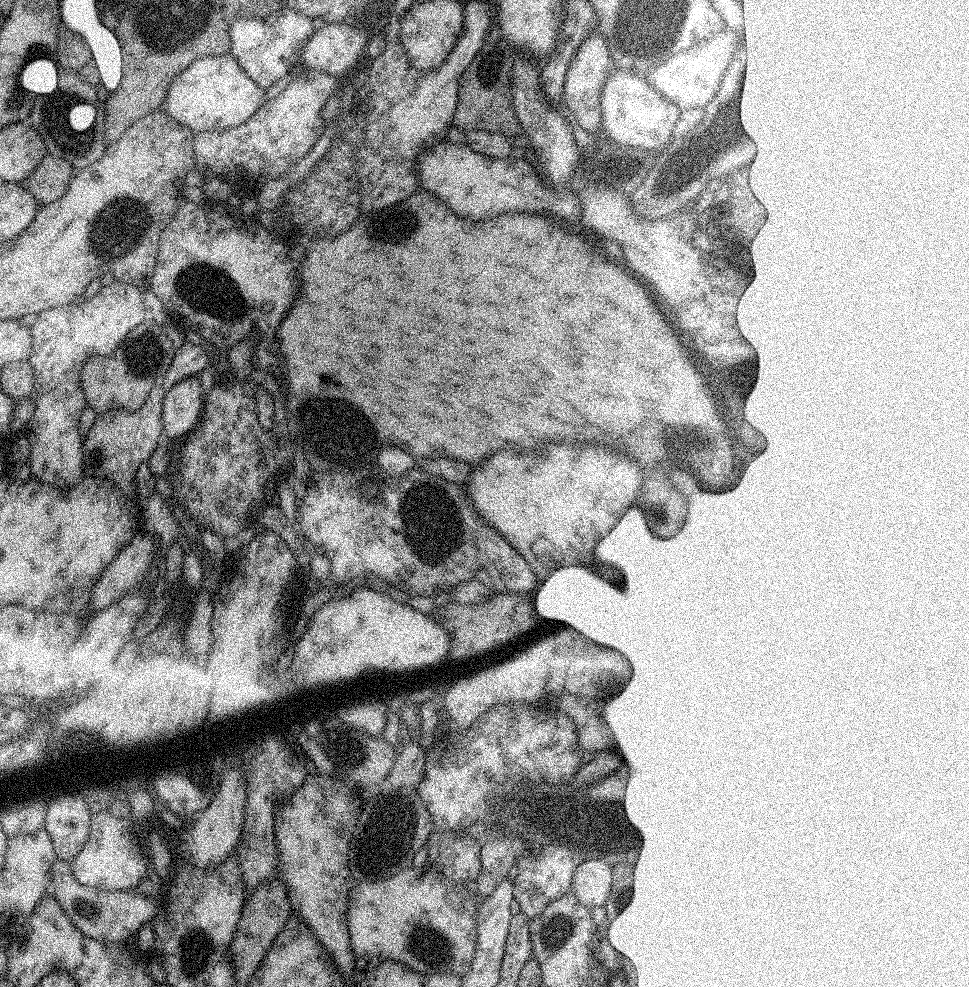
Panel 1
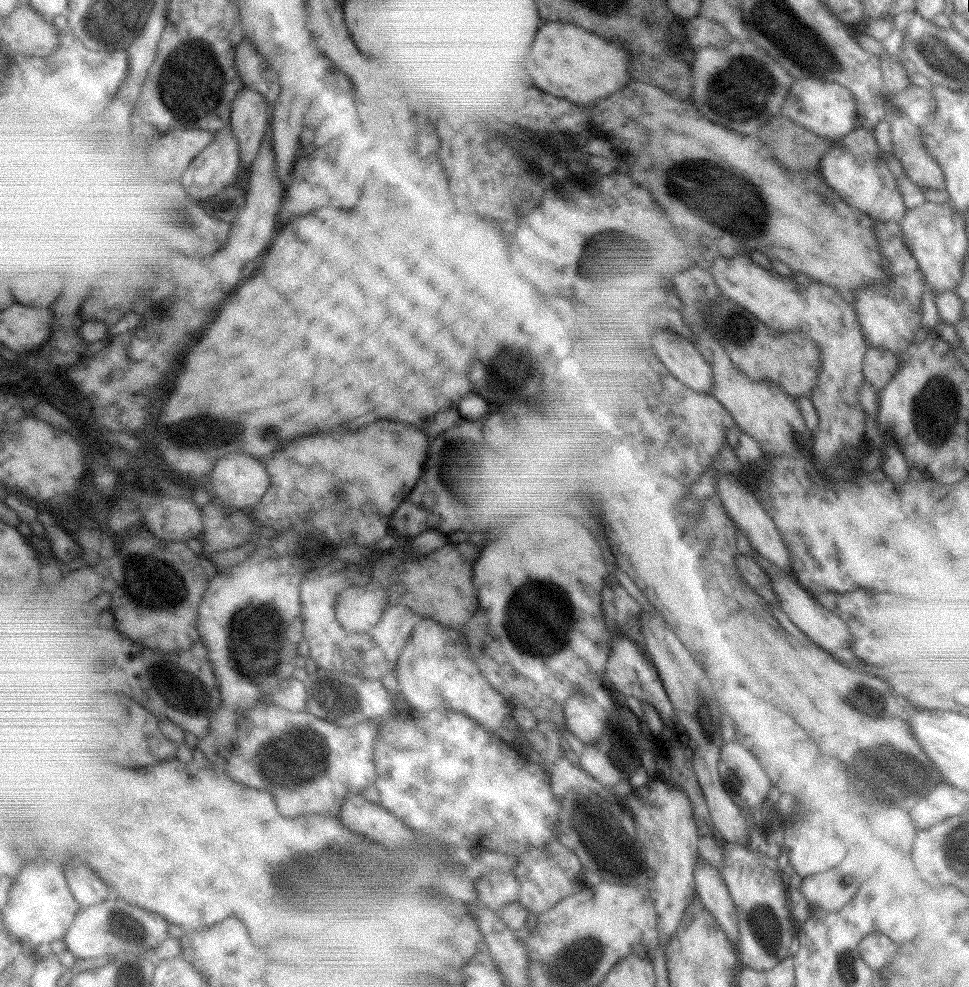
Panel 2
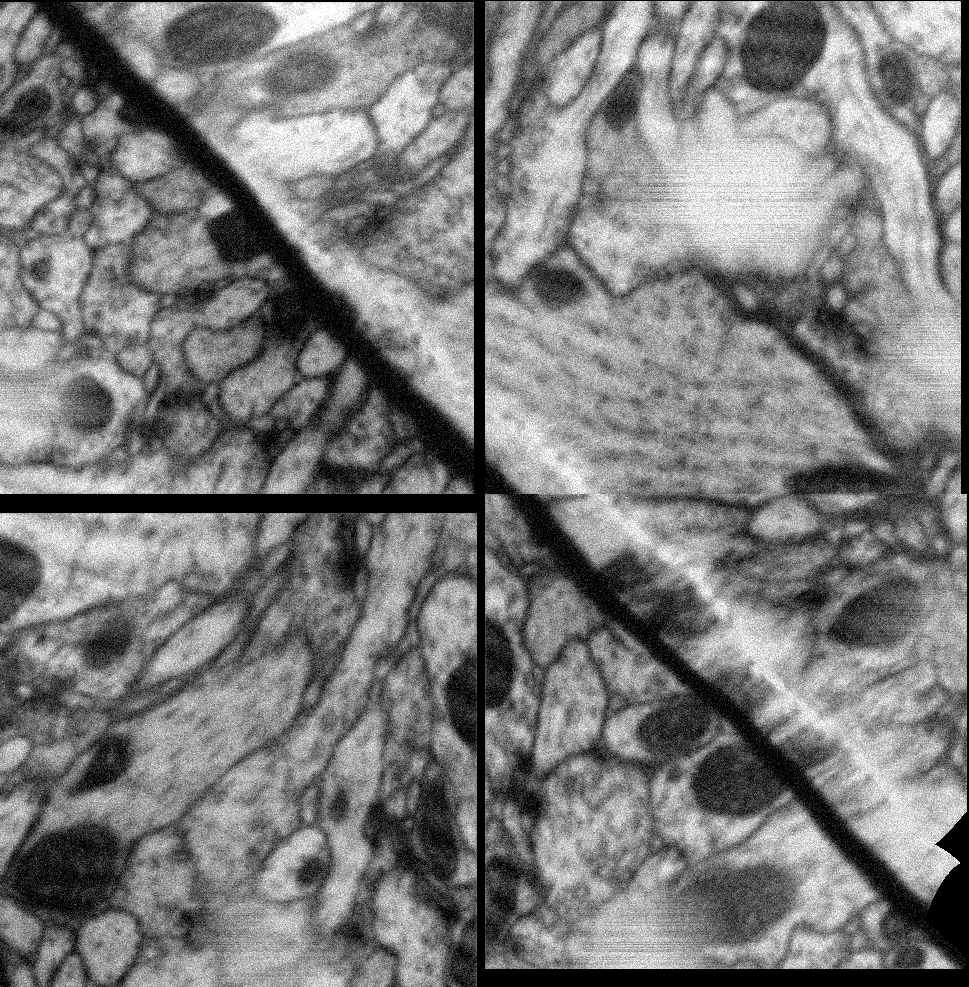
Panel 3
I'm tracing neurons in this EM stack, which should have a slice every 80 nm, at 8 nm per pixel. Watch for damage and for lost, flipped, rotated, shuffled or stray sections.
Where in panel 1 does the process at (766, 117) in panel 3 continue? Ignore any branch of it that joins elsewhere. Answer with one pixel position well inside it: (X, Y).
(692, 79)

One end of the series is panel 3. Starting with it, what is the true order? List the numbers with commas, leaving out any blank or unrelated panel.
3, 2, 1

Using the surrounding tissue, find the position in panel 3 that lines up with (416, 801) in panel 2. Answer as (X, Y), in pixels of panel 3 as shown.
(621, 855)

